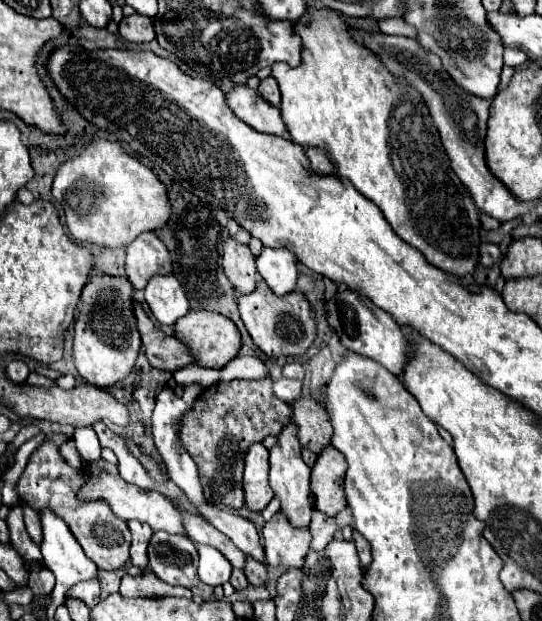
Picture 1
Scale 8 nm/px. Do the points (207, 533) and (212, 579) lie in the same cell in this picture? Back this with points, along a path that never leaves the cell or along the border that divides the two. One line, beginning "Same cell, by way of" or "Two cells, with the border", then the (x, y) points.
Two cells, with the border (196, 544), (207, 544), (216, 547), (227, 557), (234, 568)

